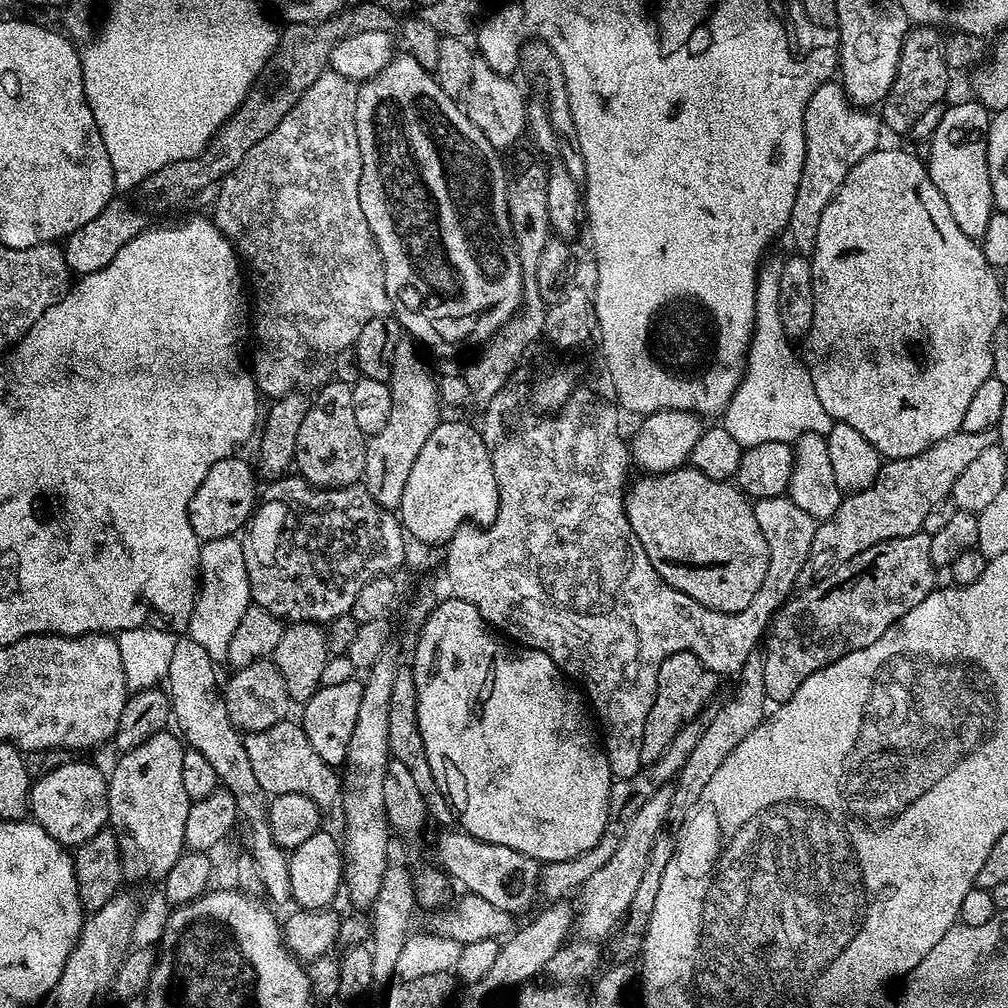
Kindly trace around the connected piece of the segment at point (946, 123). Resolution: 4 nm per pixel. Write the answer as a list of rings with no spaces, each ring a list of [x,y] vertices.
[[[979,99],[964,100],[961,104],[948,104],[942,114],[942,122],[932,132],[930,143],[927,145],[926,167],[934,186],[938,186],[938,194],[946,198],[946,206],[950,206],[950,214],[954,222],[958,222],[962,234],[969,236],[971,240],[979,241],[986,234],[986,226],[994,211],[992,202],[992,187],[990,186],[990,170],[988,169],[988,125],[990,113]]]

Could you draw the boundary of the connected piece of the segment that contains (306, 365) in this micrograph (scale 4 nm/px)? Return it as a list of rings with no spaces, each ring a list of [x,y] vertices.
[[[325,70],[317,81],[314,82],[297,100],[297,104],[289,111],[288,114],[278,123],[278,126],[271,130],[266,138],[262,138],[253,149],[250,149],[242,162],[229,173],[228,176],[220,180],[218,189],[220,193],[216,196],[216,216],[214,215],[214,223],[223,236],[231,242],[233,248],[236,249],[236,255],[240,257],[240,263],[243,271],[246,273],[247,283],[250,285],[250,328],[254,333],[256,332],[256,349],[251,349],[250,352],[250,371],[252,377],[256,379],[256,390],[261,397],[279,398],[290,394],[291,392],[302,392],[305,394],[311,393],[313,390],[319,390],[322,385],[327,384],[329,380],[333,379],[334,372],[332,367],[336,364],[336,359],[343,354],[344,351],[351,349],[355,345],[358,334],[362,334],[362,326],[366,326],[366,322],[370,322],[370,318],[378,318],[379,316],[387,316],[390,312],[390,305],[388,303],[388,295],[386,294],[386,278],[382,270],[382,254],[376,245],[374,234],[370,234],[370,226],[366,226],[366,214],[362,214],[362,202],[360,201],[360,171],[362,170],[362,154],[358,150],[358,130],[356,129],[356,89],[358,87],[357,81],[346,78],[342,74],[331,70]]]

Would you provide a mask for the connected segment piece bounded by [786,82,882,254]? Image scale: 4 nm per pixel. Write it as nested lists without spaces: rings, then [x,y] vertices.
[[[829,82],[818,86],[818,90],[814,90],[812,100],[806,106],[803,122],[804,141],[806,142],[804,169],[802,170],[802,178],[798,182],[798,194],[794,194],[794,210],[790,210],[786,229],[787,235],[792,235],[792,240],[796,243],[795,251],[797,253],[812,253],[818,238],[818,222],[822,222],[822,210],[826,210],[826,206],[832,200],[833,194],[842,186],[849,170],[862,157],[877,151],[881,143],[879,140],[880,132],[882,133],[882,122],[877,115],[875,117],[870,112],[873,111],[865,110],[863,107],[853,104],[839,83]]]

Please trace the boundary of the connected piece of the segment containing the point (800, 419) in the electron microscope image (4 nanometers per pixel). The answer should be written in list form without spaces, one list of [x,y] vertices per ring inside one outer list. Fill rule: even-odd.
[[[771,256],[756,271],[756,317],[752,326],[752,341],[748,343],[744,376],[722,413],[722,427],[744,450],[762,442],[791,445],[807,432],[827,437],[834,423],[832,416],[826,414],[818,393],[814,391],[808,367],[804,365],[797,349],[796,352],[792,349],[793,341],[782,330],[778,285],[782,279],[784,260]]]

